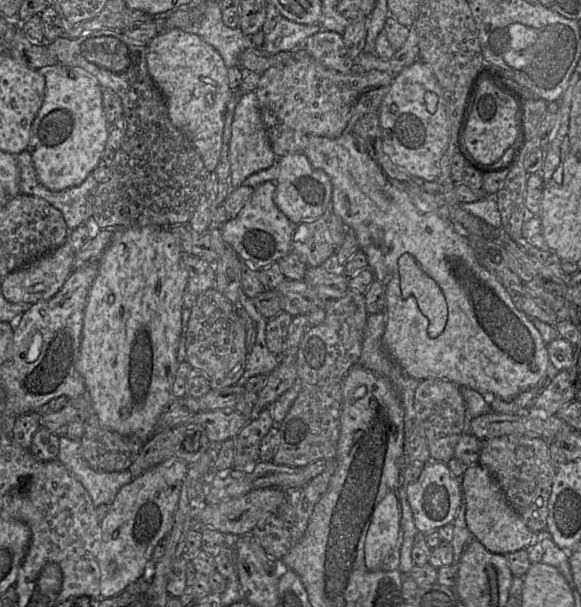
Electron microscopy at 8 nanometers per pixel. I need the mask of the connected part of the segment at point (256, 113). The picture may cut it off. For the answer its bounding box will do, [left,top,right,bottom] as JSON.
[229,92,277,190]

